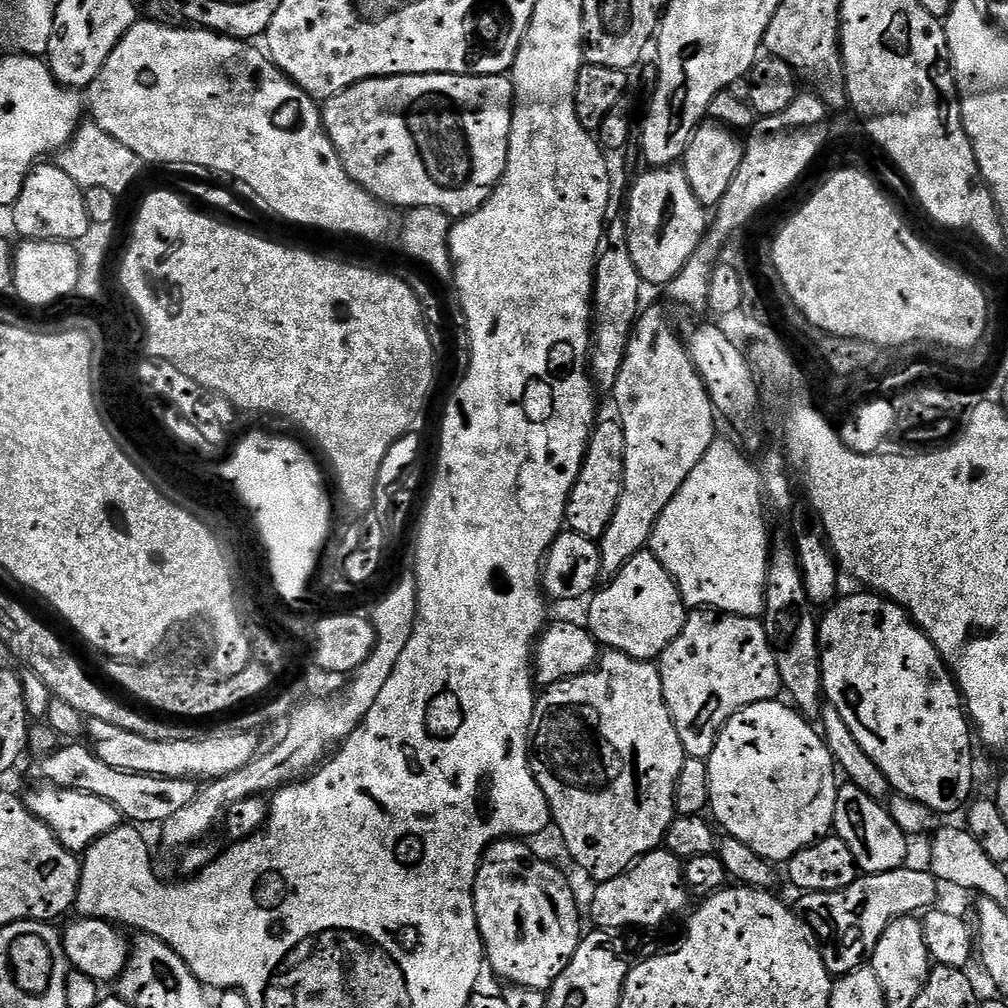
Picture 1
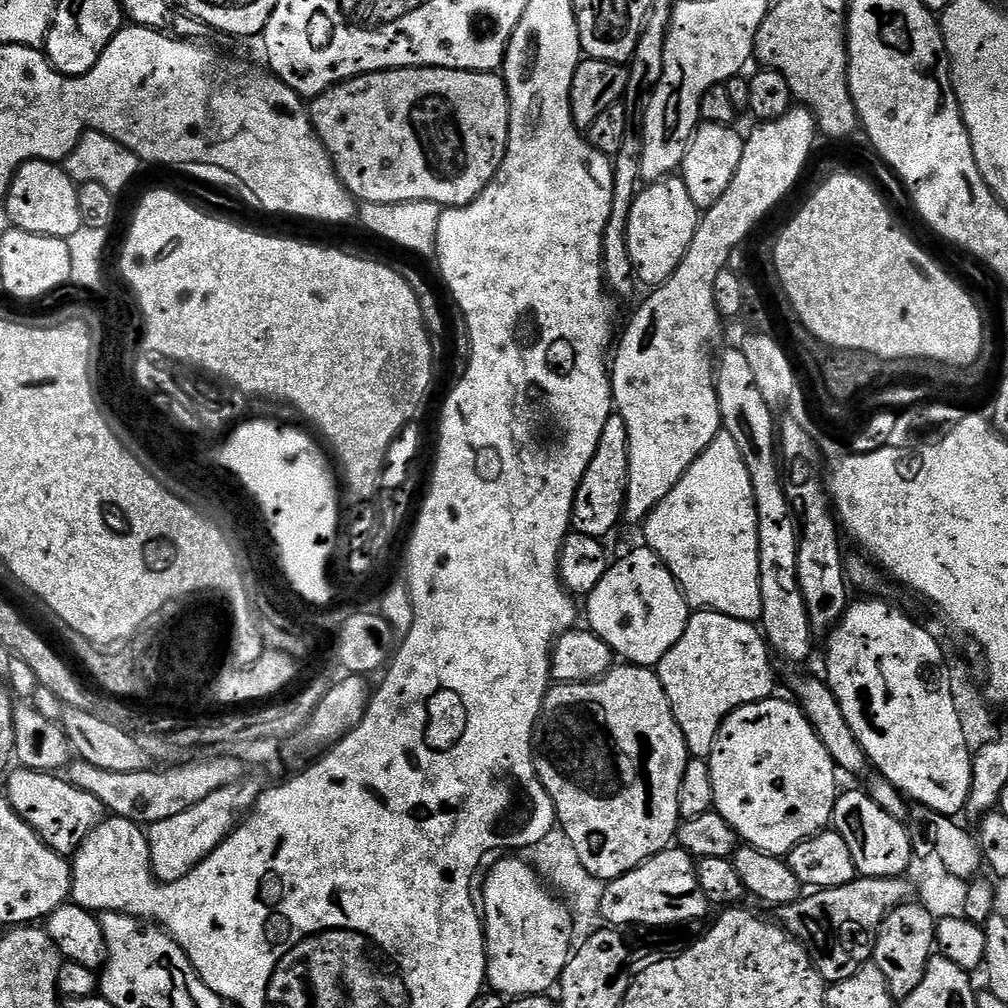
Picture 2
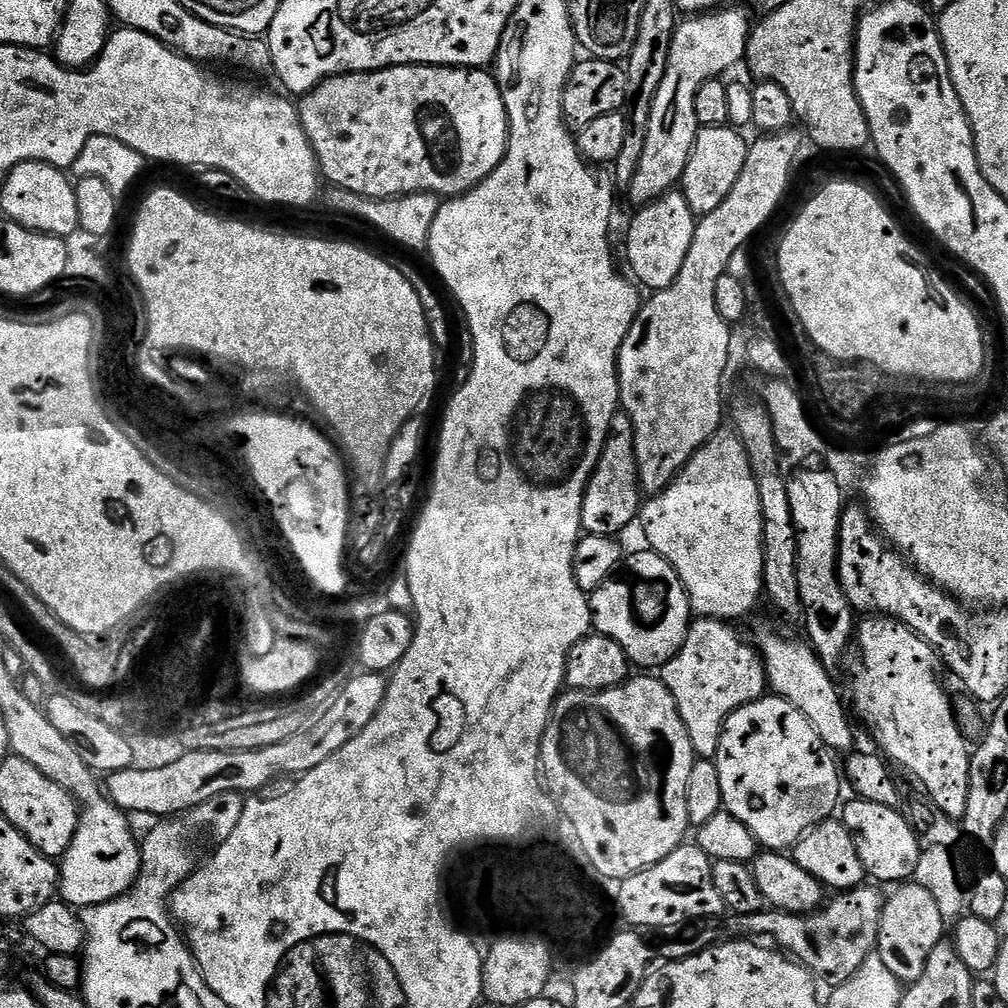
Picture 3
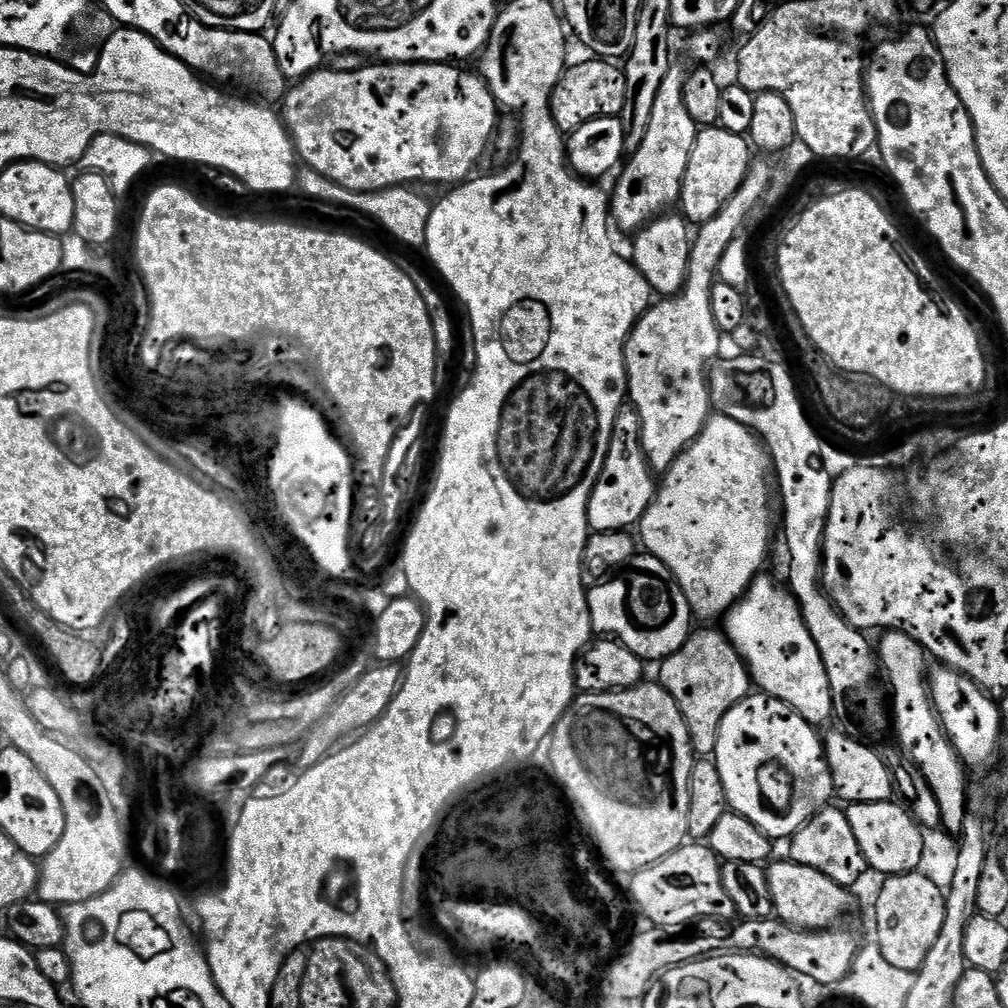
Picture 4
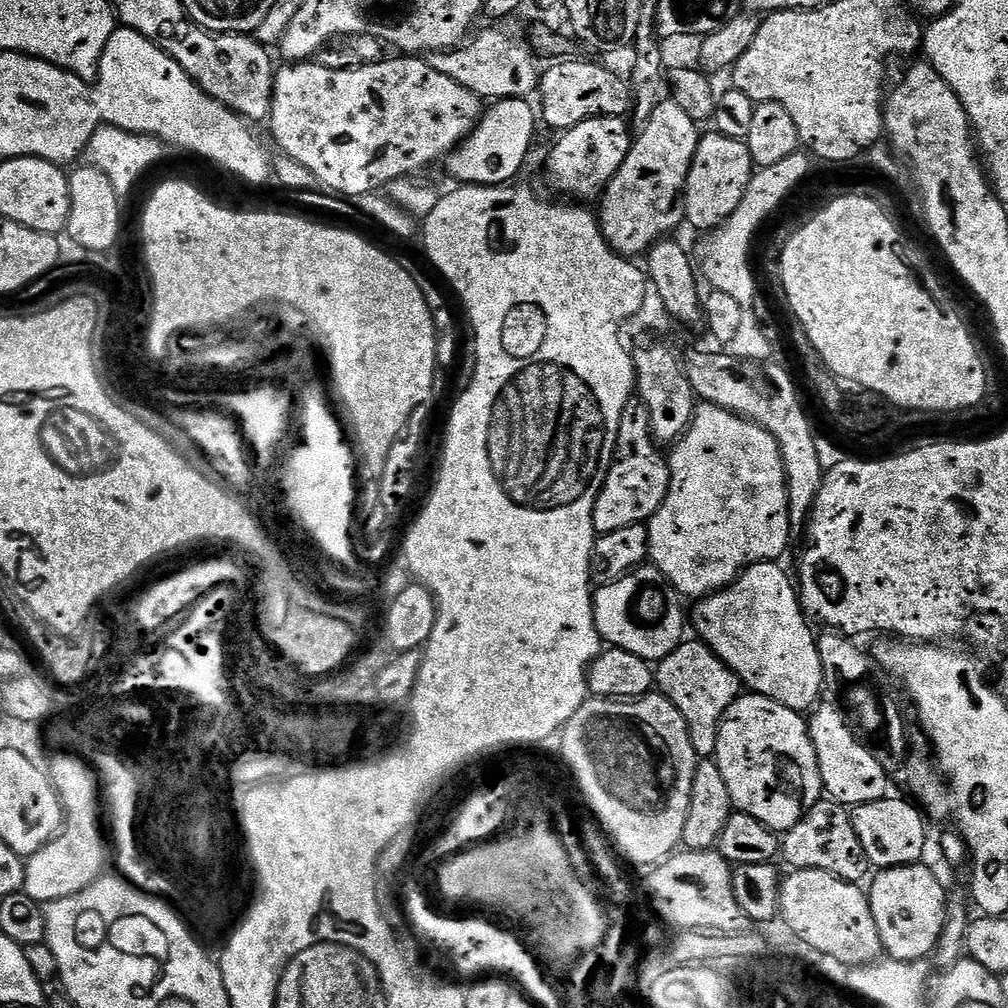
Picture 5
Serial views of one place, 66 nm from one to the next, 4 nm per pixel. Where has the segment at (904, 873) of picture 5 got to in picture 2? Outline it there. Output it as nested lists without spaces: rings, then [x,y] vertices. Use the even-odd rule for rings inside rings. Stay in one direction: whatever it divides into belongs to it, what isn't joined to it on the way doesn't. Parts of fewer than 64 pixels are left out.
[[[920,902],[900,904],[884,919],[876,939],[874,963],[886,978],[888,988],[897,1001],[914,994],[918,982],[926,974],[928,959],[934,954],[936,926],[938,921]]]

